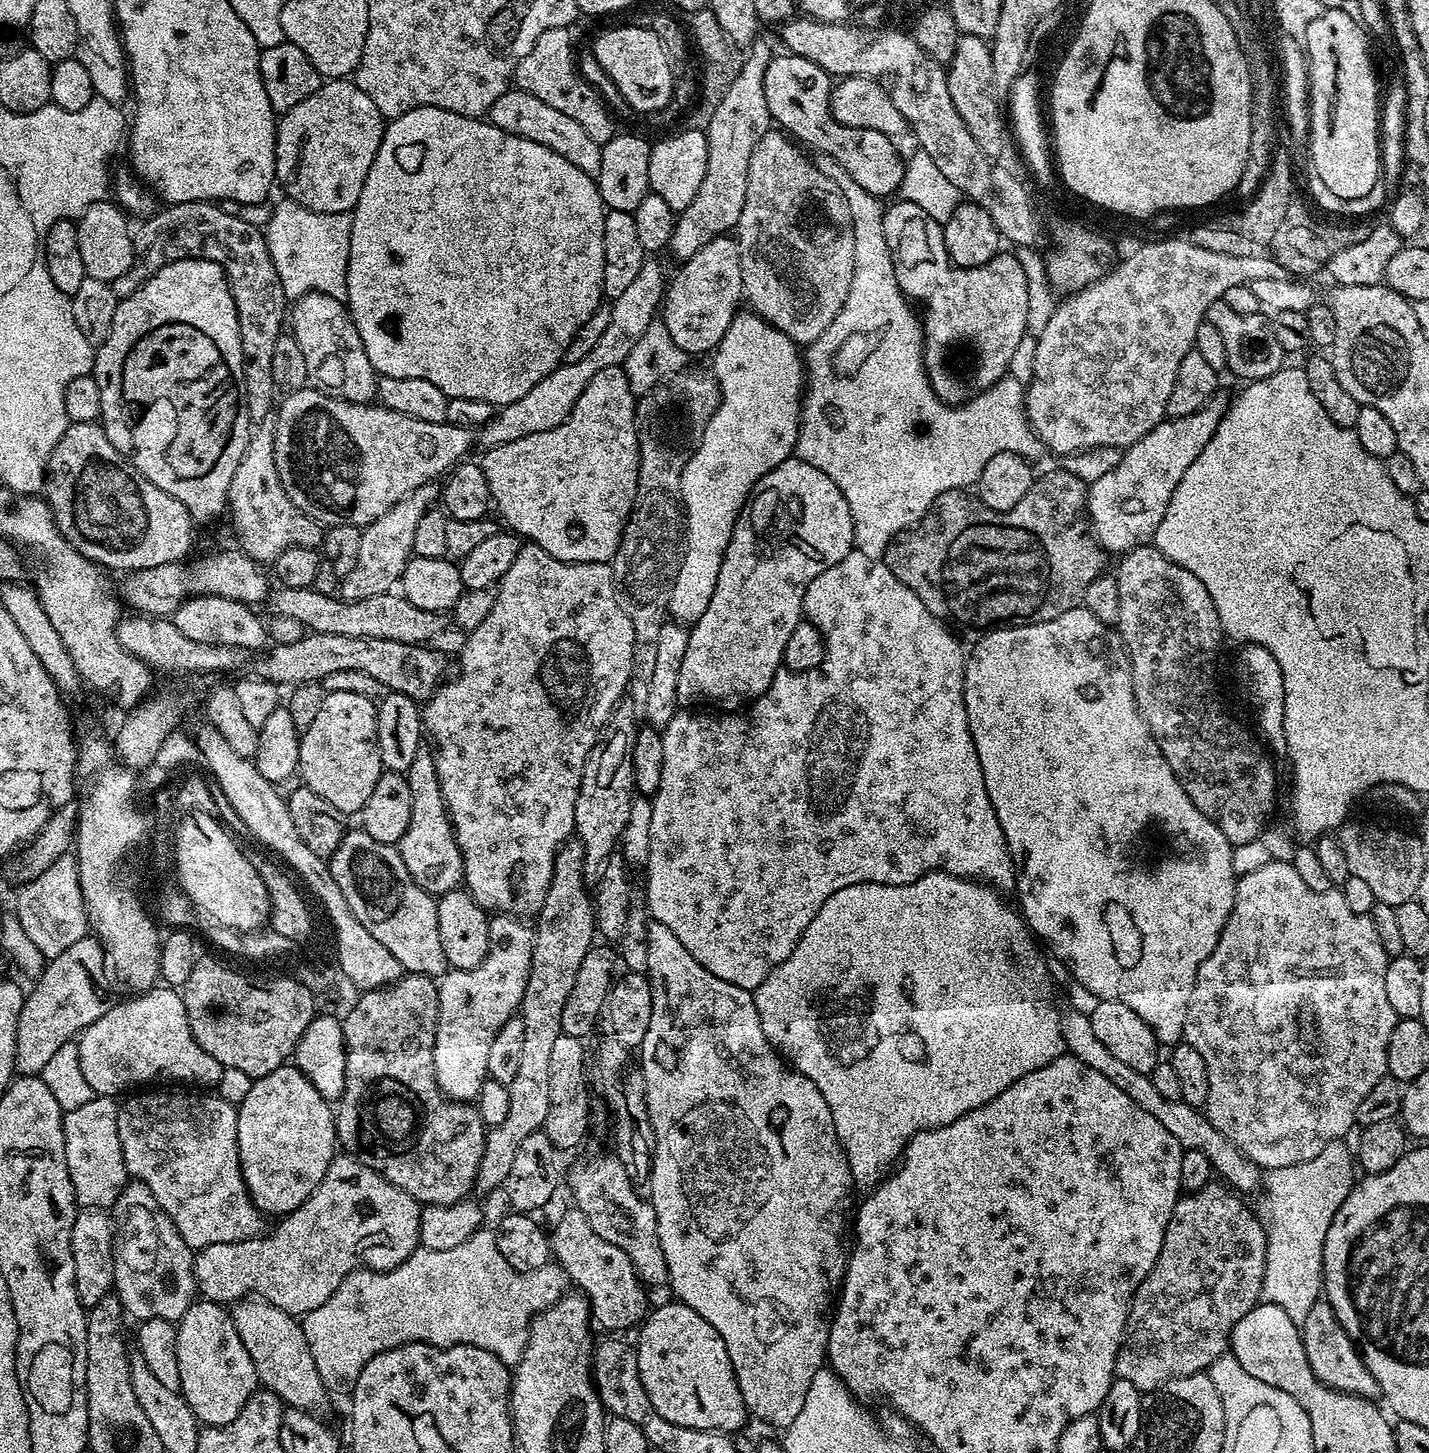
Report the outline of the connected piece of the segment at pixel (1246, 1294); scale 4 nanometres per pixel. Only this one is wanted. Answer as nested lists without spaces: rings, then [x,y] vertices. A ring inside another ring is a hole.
[[[1209,1182],[1196,1192],[1181,1195],[1180,1199],[1176,1201],[1174,1210],[1170,1214],[1170,1222],[1164,1231],[1162,1250],[1152,1269],[1146,1273],[1143,1280],[1137,1283],[1136,1291],[1132,1294],[1132,1303],[1128,1305],[1128,1326],[1116,1355],[1116,1376],[1126,1382],[1134,1382],[1134,1386],[1141,1394],[1153,1392],[1155,1388],[1160,1388],[1168,1380],[1211,1369],[1216,1359],[1229,1351],[1230,1340],[1226,1333],[1247,1315],[1250,1309],[1256,1307],[1262,1294],[1264,1279],[1264,1234],[1253,1209],[1251,1212],[1239,1199],[1243,1200],[1235,1191],[1225,1187],[1223,1183]]]

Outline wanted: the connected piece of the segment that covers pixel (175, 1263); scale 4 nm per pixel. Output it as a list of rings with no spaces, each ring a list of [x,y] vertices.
[[[128,1182],[114,1205],[114,1295],[136,1322],[162,1318],[179,1322],[197,1295],[192,1273],[193,1249],[180,1237],[172,1219],[162,1211],[145,1184]]]

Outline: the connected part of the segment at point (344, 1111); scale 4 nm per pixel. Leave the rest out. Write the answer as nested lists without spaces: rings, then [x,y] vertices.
[[[415,974],[401,975],[400,979],[393,984],[387,984],[385,988],[373,988],[359,993],[356,1005],[342,1016],[345,1052],[345,1086],[334,1108],[336,1117],[336,1139],[339,1147],[347,1155],[352,1156],[362,1166],[370,1166],[386,1182],[398,1186],[416,1199],[417,1204],[458,1204],[465,1199],[468,1190],[472,1190],[476,1174],[480,1169],[480,1159],[484,1156],[484,1138],[486,1135],[486,1125],[480,1113],[476,1111],[471,1103],[462,1100],[449,1100],[440,1088],[436,1085],[436,1076],[432,1062],[432,1046],[436,1037],[436,1014],[438,1004],[436,990],[438,984],[431,976],[418,976]]]

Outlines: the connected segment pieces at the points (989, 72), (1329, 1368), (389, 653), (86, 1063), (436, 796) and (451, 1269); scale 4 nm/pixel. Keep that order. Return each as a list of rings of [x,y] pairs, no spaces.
[[[961,35],[954,50],[954,58],[951,64],[947,65],[946,71],[954,110],[962,114],[962,122],[966,122],[966,128],[970,130],[978,146],[982,146],[984,153],[1000,158],[1004,152],[1004,143],[1009,143],[1010,132],[1006,127],[1005,113],[1000,113],[1001,93],[994,82],[994,62],[989,41],[983,36]]]
[[[1323,1298],[1317,1299],[1316,1303],[1307,1305],[1305,1312],[1308,1313],[1304,1316],[1304,1324],[1302,1320],[1299,1325],[1300,1337],[1304,1343],[1305,1360],[1316,1380],[1336,1392],[1345,1392],[1363,1400],[1379,1401],[1381,1395],[1378,1382],[1370,1374],[1360,1357],[1360,1351],[1352,1343],[1343,1326],[1336,1323],[1328,1301]]]
[[[309,631],[298,638],[298,642],[269,647],[264,654],[256,664],[255,675],[277,686],[314,684],[326,678],[326,674],[358,670],[362,674],[370,674],[370,678],[377,682],[382,682],[387,691],[406,694],[412,700],[423,702],[440,687],[446,676],[445,657],[435,652],[431,646],[390,642],[390,638],[354,638],[346,634]]]
[[[153,986],[147,992],[127,998],[121,1004],[113,1003],[112,1009],[98,1022],[86,1026],[75,1045],[82,1075],[96,1096],[116,1098],[119,1092],[151,1085],[148,1083],[156,1079],[181,1080],[184,1086],[218,1084],[220,1063],[210,1058],[189,1034],[184,997],[177,989]]]
[[[421,750],[410,762],[410,770],[406,773],[410,786],[410,798],[412,809],[410,810],[410,826],[400,839],[398,851],[406,870],[412,881],[422,890],[432,893],[433,897],[439,898],[445,892],[455,892],[461,887],[464,875],[464,863],[456,846],[455,833],[452,824],[448,821],[448,811],[444,806],[444,799],[440,790],[440,783],[436,774],[436,757],[431,751]]]
[[[482,1226],[466,1243],[453,1246],[450,1250],[430,1250],[421,1247],[412,1252],[410,1258],[406,1258],[406,1262],[402,1262],[397,1268],[391,1268],[388,1272],[361,1270],[350,1273],[338,1286],[338,1290],[334,1290],[334,1294],[330,1298],[326,1298],[326,1302],[322,1302],[322,1306],[318,1306],[318,1310],[314,1310],[303,1317],[302,1327],[306,1334],[306,1346],[310,1346],[310,1358],[314,1358],[314,1366],[318,1366],[318,1374],[329,1389],[351,1389],[352,1385],[356,1383],[358,1374],[362,1374],[362,1366],[366,1366],[366,1362],[370,1362],[370,1358],[374,1358],[391,1348],[401,1348],[404,1344],[430,1344],[434,1348],[452,1348],[455,1344],[469,1344],[494,1354],[506,1365],[514,1366],[522,1358],[524,1347],[528,1341],[528,1329],[531,1328],[532,1321],[552,1305],[561,1303],[563,1296],[560,1295],[564,1292],[564,1284],[566,1285],[564,1271],[555,1262],[549,1262],[546,1266],[542,1266],[533,1272],[514,1270],[514,1266],[510,1266],[510,1262],[506,1262],[506,1258],[502,1258],[502,1254],[496,1245],[495,1235],[489,1229],[487,1232],[487,1227]]]

